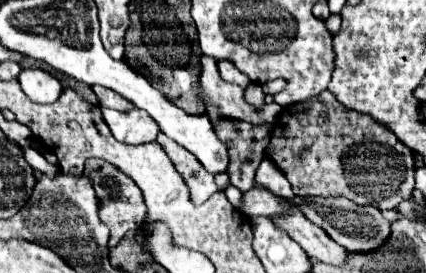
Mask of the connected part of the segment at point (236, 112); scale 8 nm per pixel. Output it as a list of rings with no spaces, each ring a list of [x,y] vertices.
[[[202,55],[200,61],[202,61],[200,97],[206,105],[206,113],[210,115],[210,119],[234,117],[234,119],[242,119],[242,121],[248,121],[254,125],[276,121],[278,113],[282,111],[282,107],[278,103],[264,105],[260,111],[256,111],[252,105],[248,105],[244,101],[244,89],[220,79],[214,59]]]

